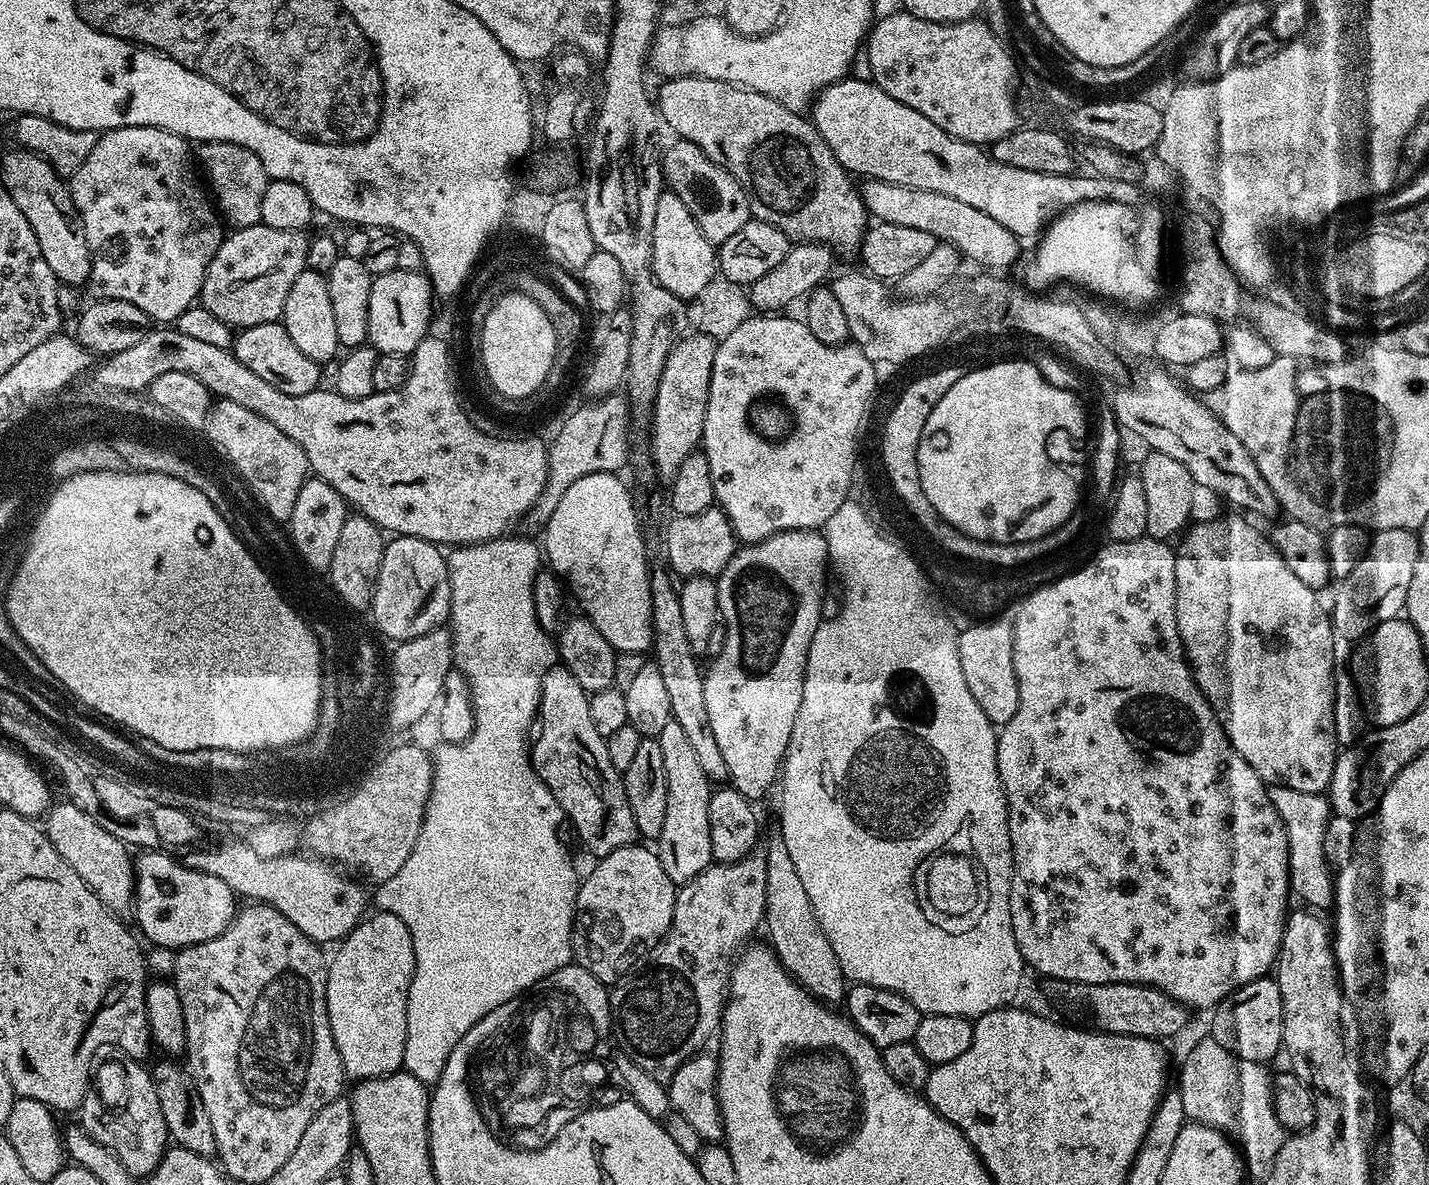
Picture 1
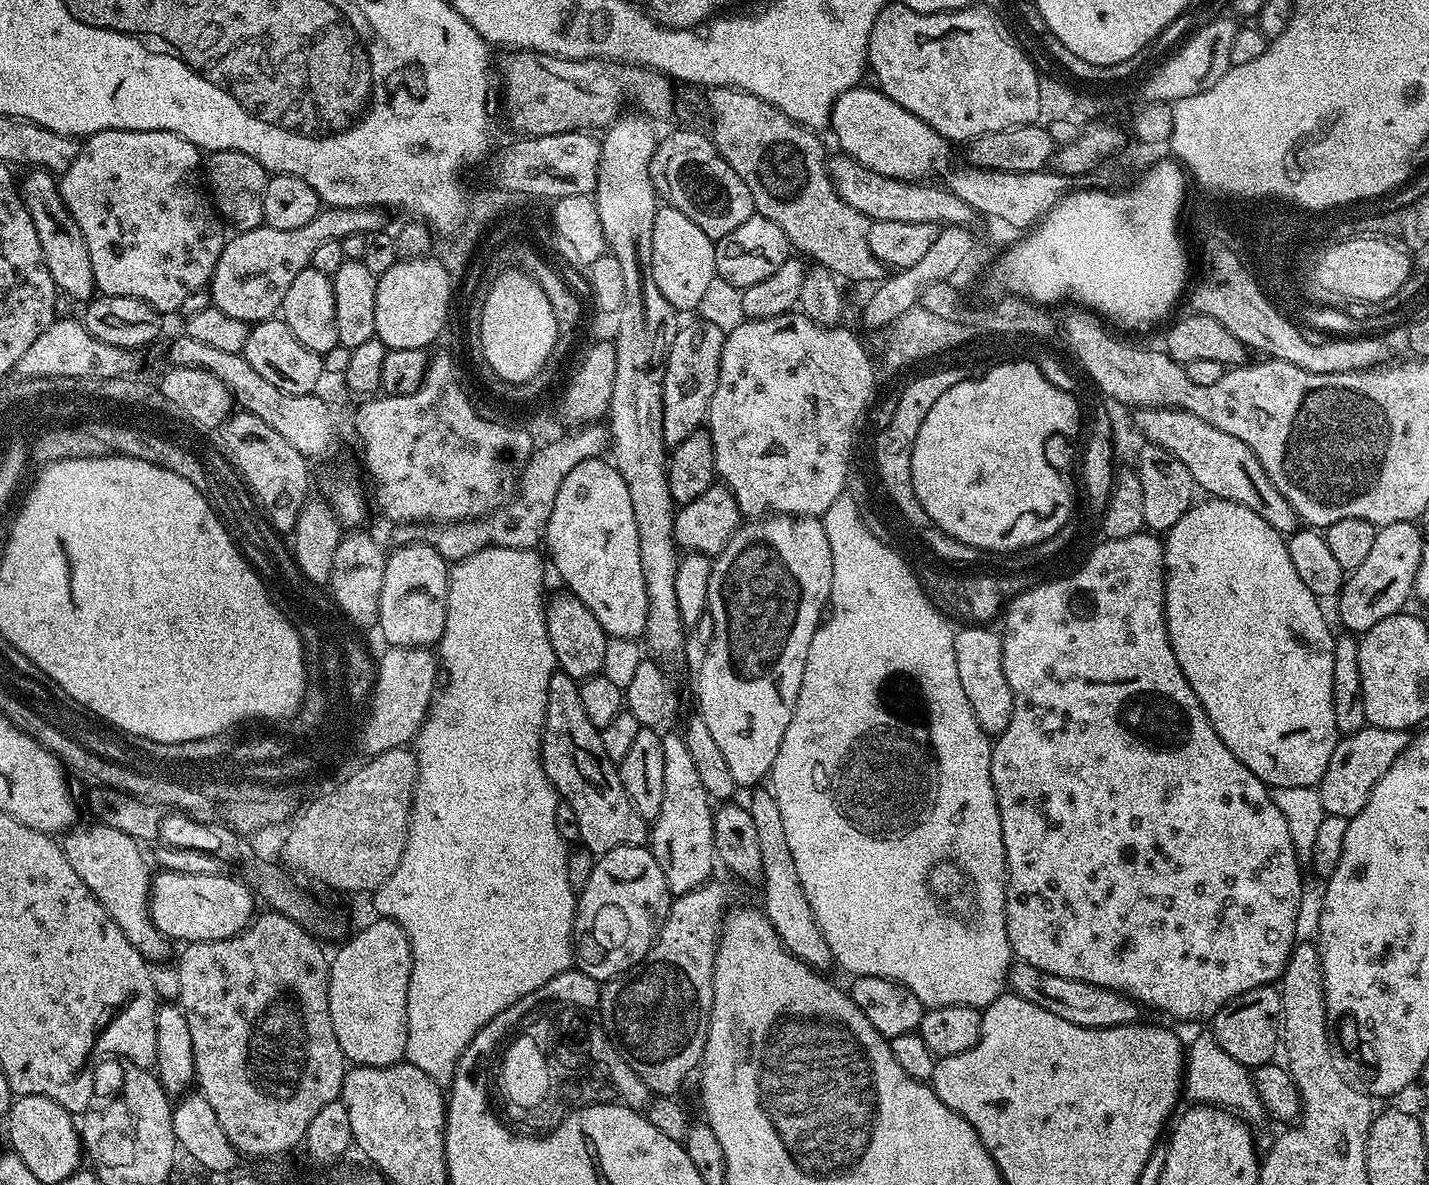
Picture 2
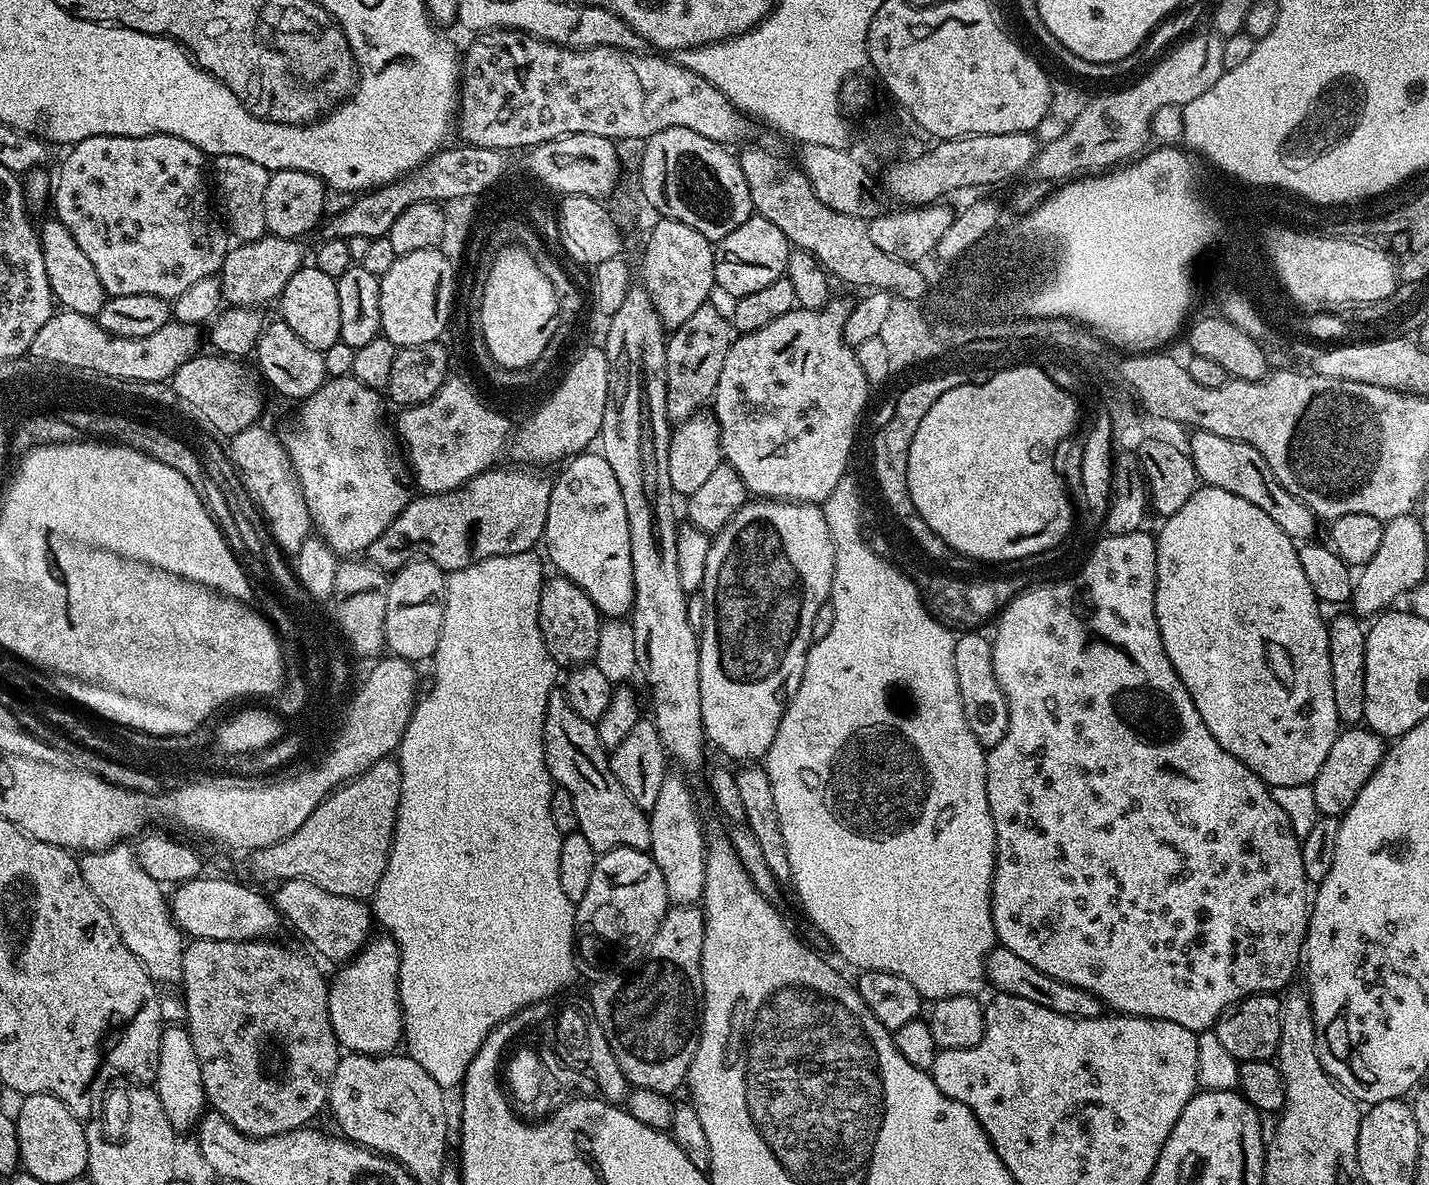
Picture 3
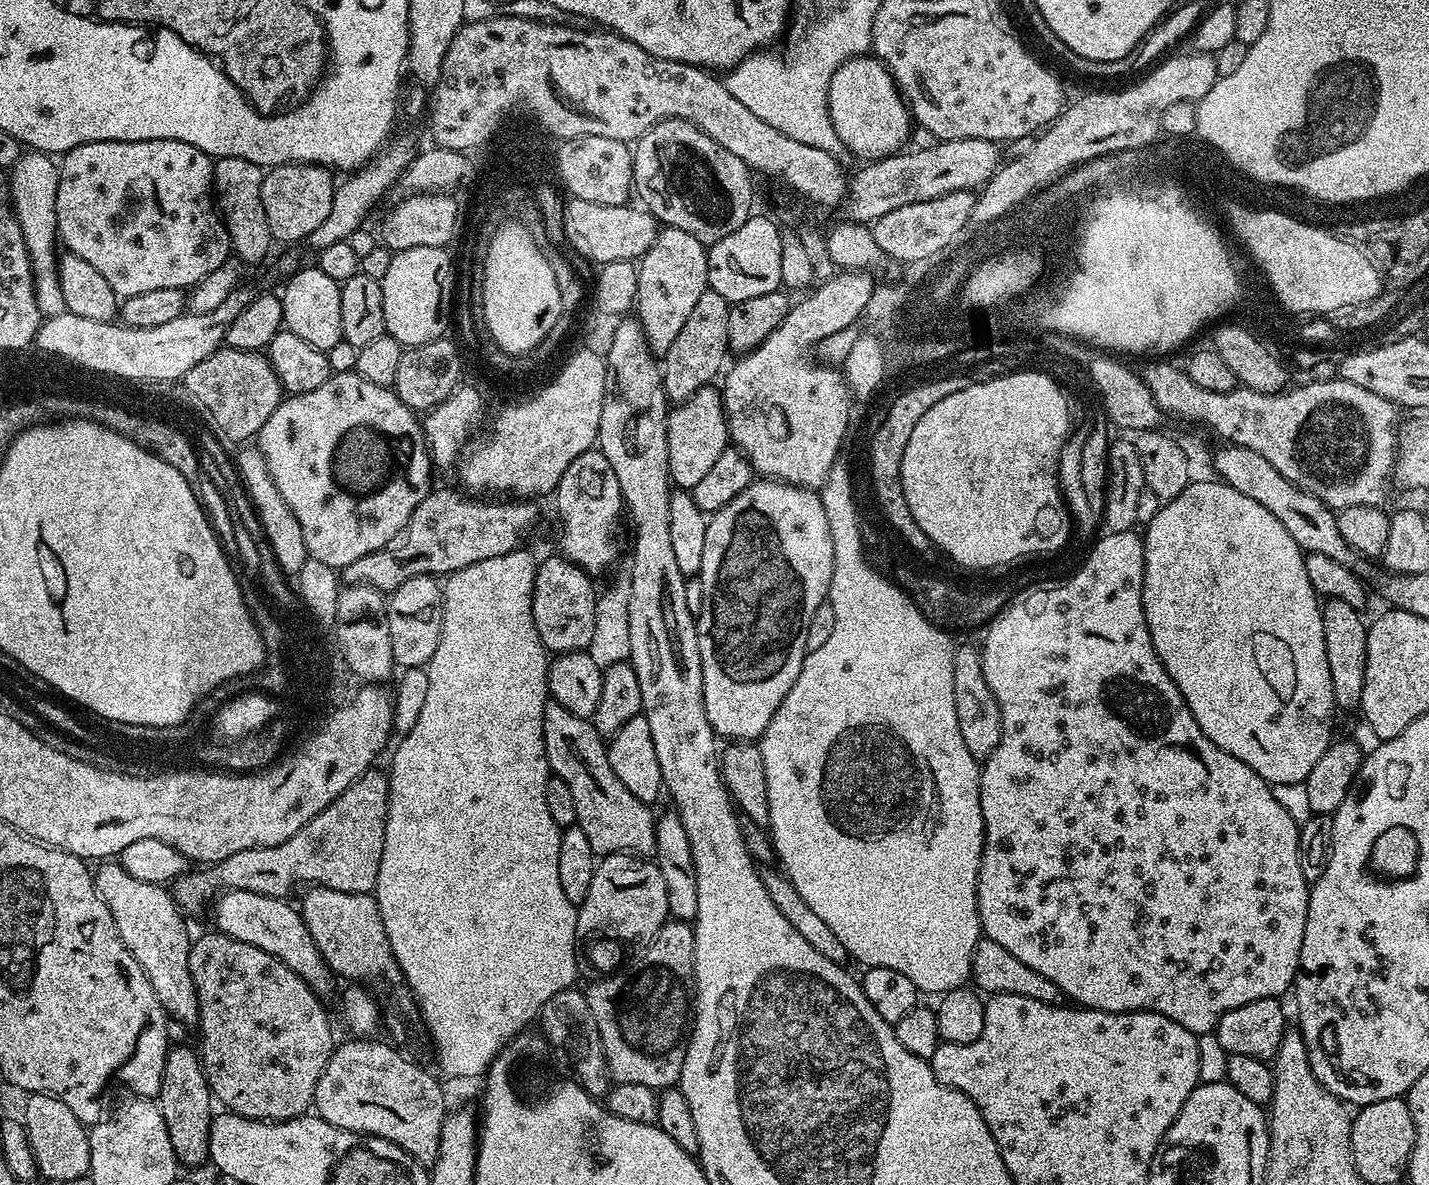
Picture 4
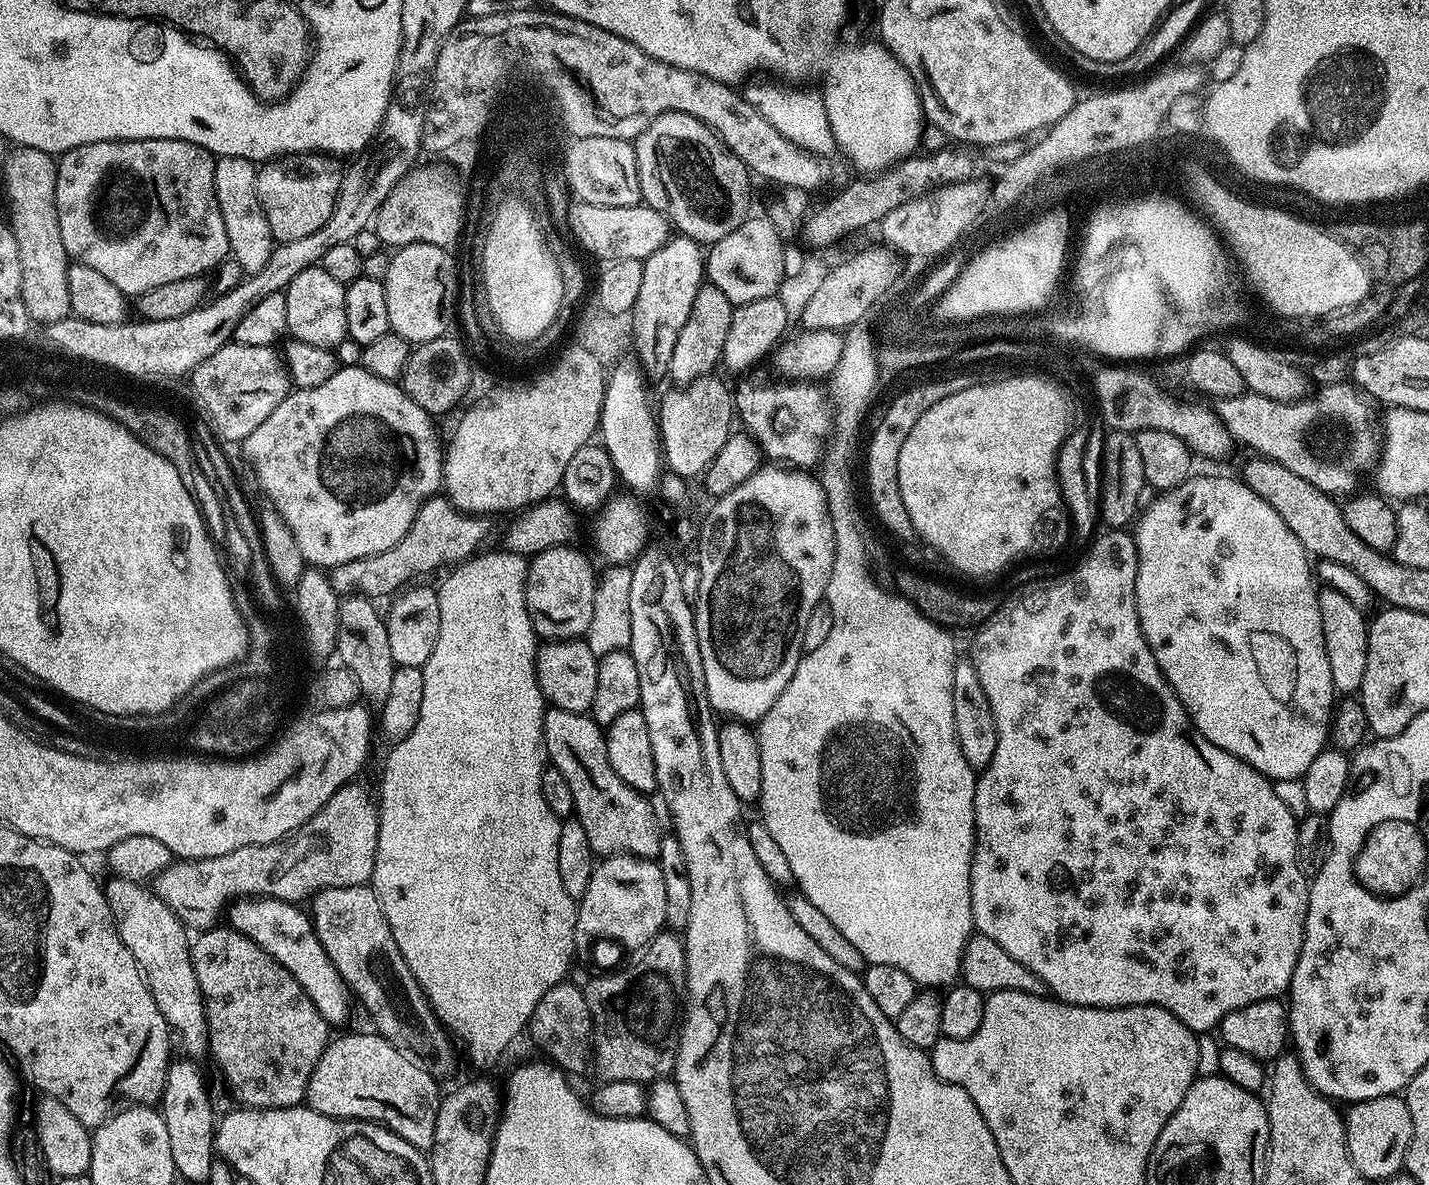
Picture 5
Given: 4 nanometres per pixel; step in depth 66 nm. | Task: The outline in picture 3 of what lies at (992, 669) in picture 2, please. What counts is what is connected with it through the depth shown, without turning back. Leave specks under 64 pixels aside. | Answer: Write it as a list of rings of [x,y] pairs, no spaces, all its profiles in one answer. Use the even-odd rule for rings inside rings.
[[[968,630],[956,636],[954,646],[954,674],[958,678],[958,694],[962,702],[962,714],[966,714],[966,726],[970,726],[970,734],[985,748],[998,746],[1006,735],[1008,725],[1008,707],[1006,694],[1002,694],[1002,686],[998,686],[998,678],[994,678],[994,658],[992,657],[992,641],[976,630]]]

